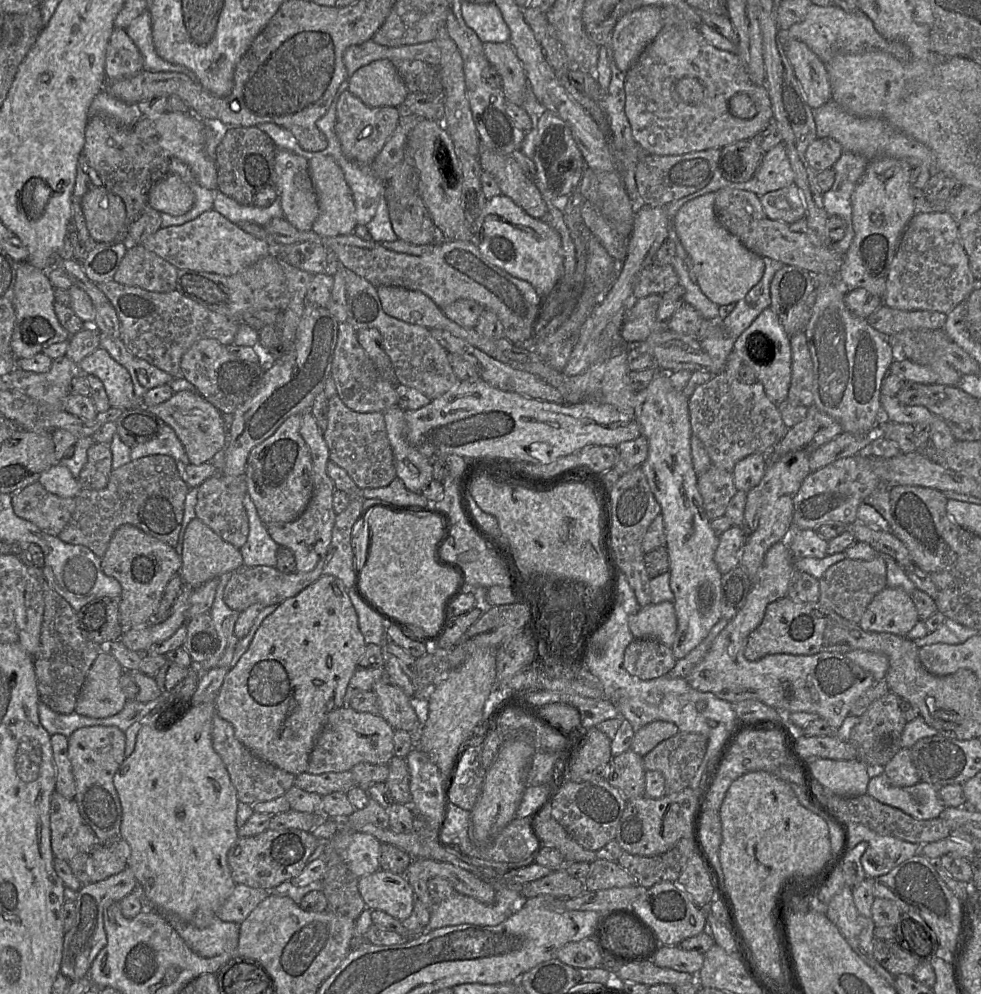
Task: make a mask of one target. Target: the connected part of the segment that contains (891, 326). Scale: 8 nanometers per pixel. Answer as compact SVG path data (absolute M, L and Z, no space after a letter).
M883 304L866 320L870 326L888 337L904 330L942 329L946 314L927 310L903 311Z

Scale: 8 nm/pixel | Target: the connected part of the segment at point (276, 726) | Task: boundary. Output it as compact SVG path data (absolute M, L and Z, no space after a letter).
M322 575L294 597L288 598L278 604L274 612L262 621L248 649L241 656L236 665L229 669L225 675L215 700L216 713L233 726L235 738L241 742L243 746L260 759L294 776L307 771L309 755L328 715L335 709L347 706L344 705L344 696L348 683L358 669L358 663L366 650L367 644L359 629L357 613L348 595L349 590L350 589L347 589L340 579L332 575Z

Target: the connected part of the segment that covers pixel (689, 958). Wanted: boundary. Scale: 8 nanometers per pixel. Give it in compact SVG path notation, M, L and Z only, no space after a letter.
M659 945L650 956L649 960L658 967L670 968L697 976L703 966L704 954L696 951L684 950L678 945Z

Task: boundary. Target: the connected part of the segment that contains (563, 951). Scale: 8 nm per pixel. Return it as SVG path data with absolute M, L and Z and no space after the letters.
M589 937L567 943L557 951L556 958L574 968L591 969L601 967L602 951Z

